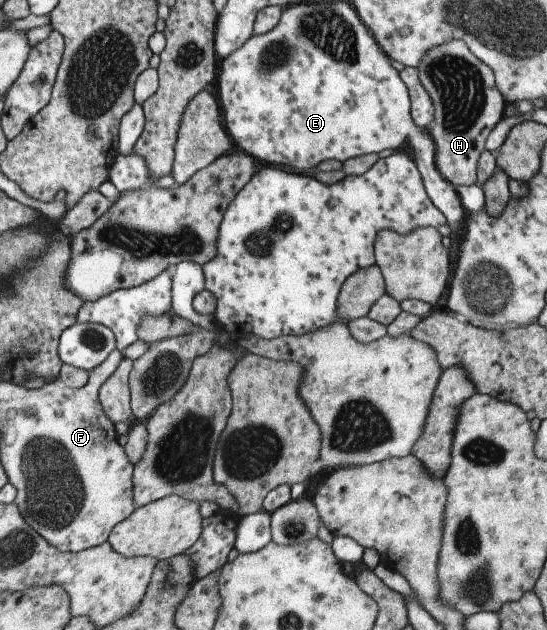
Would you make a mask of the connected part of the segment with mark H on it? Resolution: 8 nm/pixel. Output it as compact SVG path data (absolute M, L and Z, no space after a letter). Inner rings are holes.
M449 39L430 48L416 68L434 106L433 124L427 129L435 145L434 170L455 187L477 184L478 158L485 150L489 132L505 117L507 106L496 87L494 72L461 39Z

